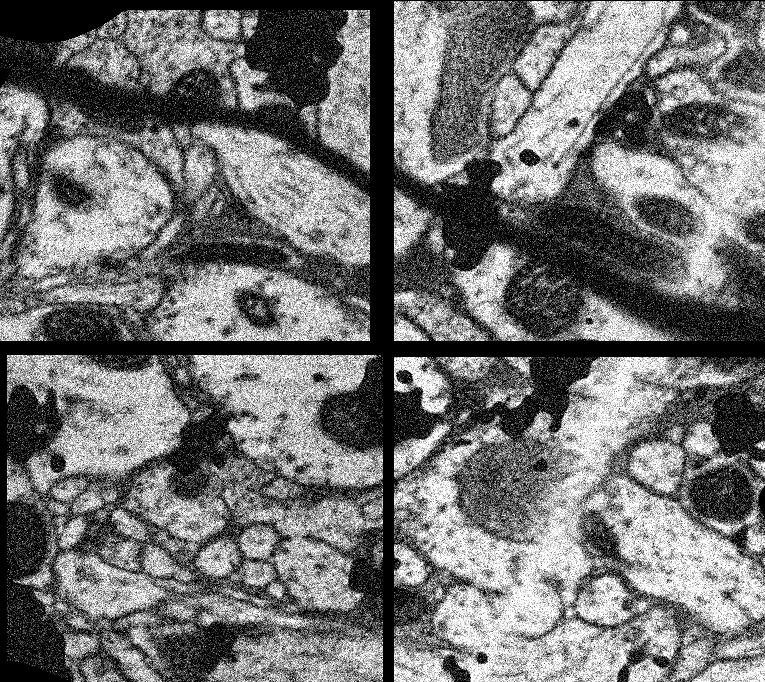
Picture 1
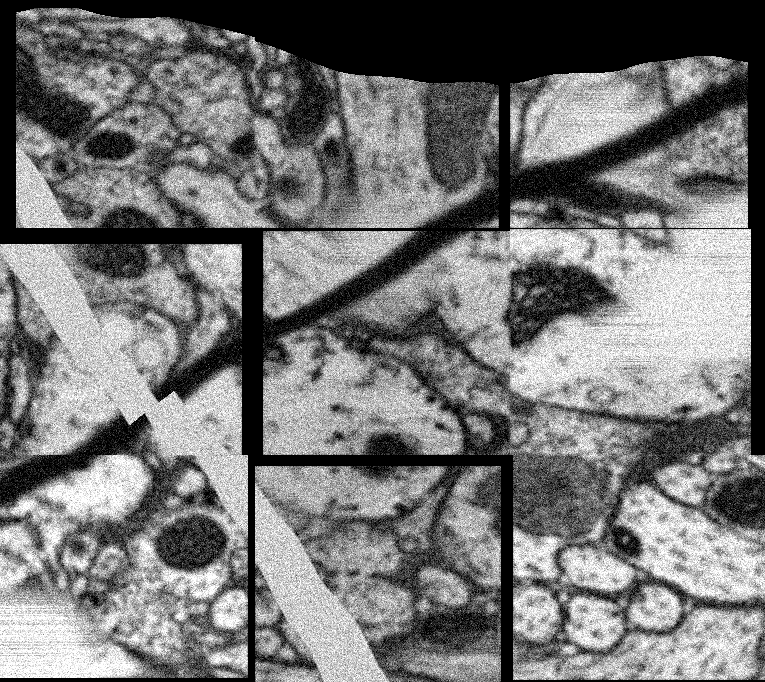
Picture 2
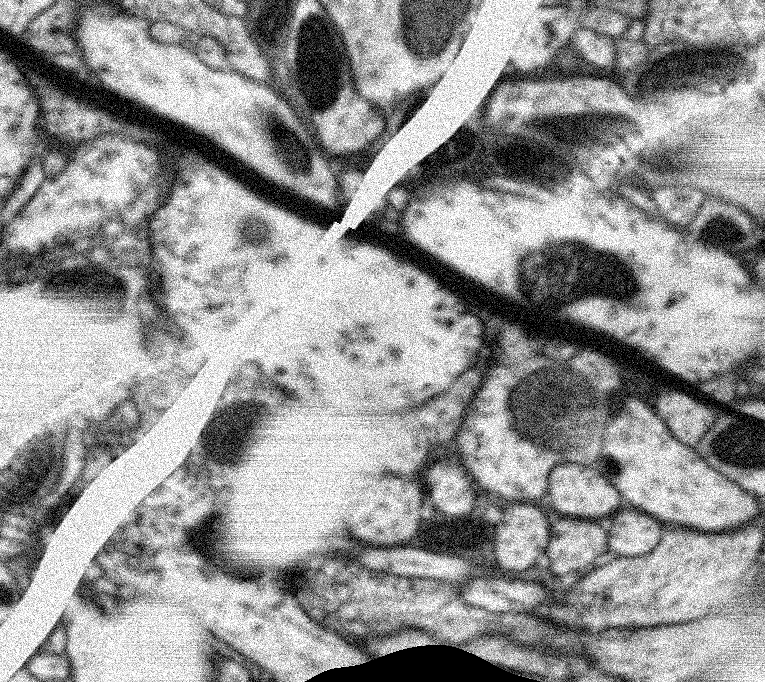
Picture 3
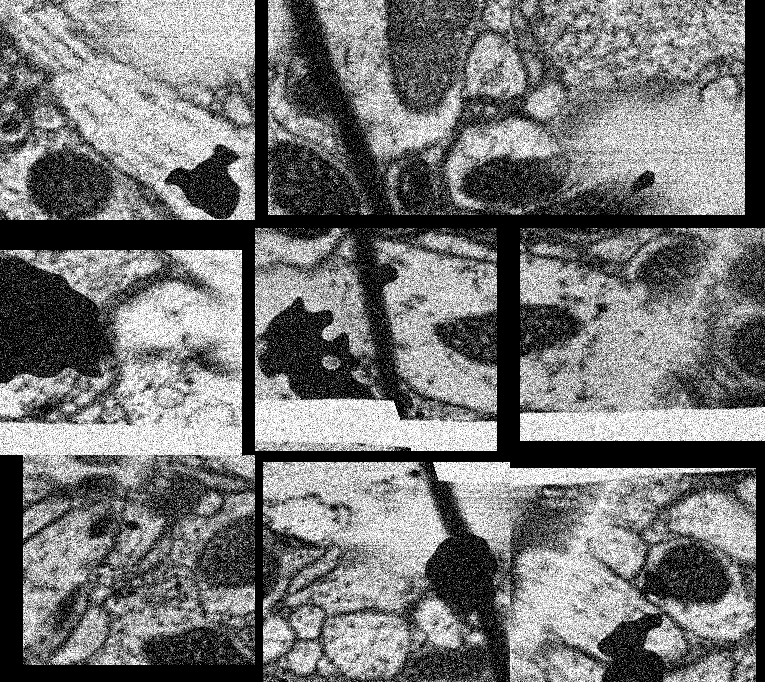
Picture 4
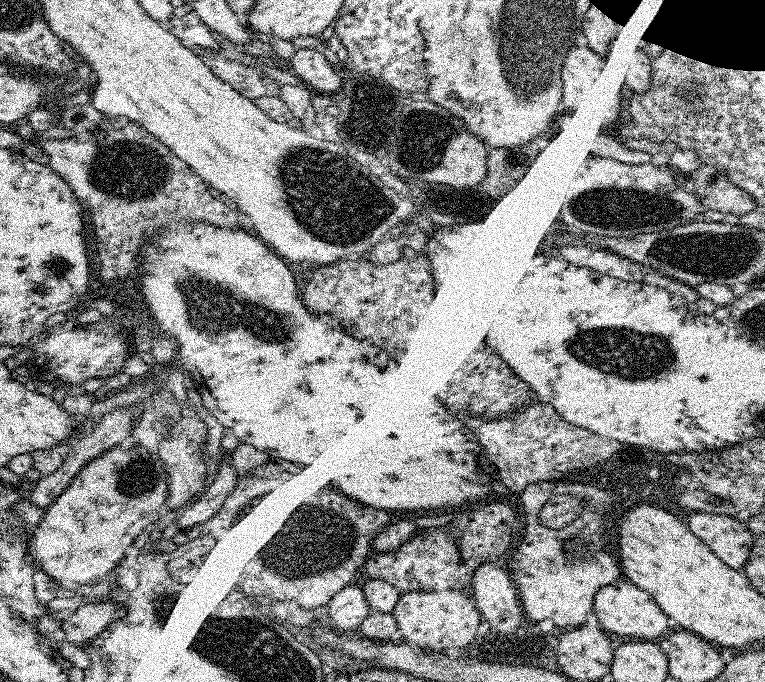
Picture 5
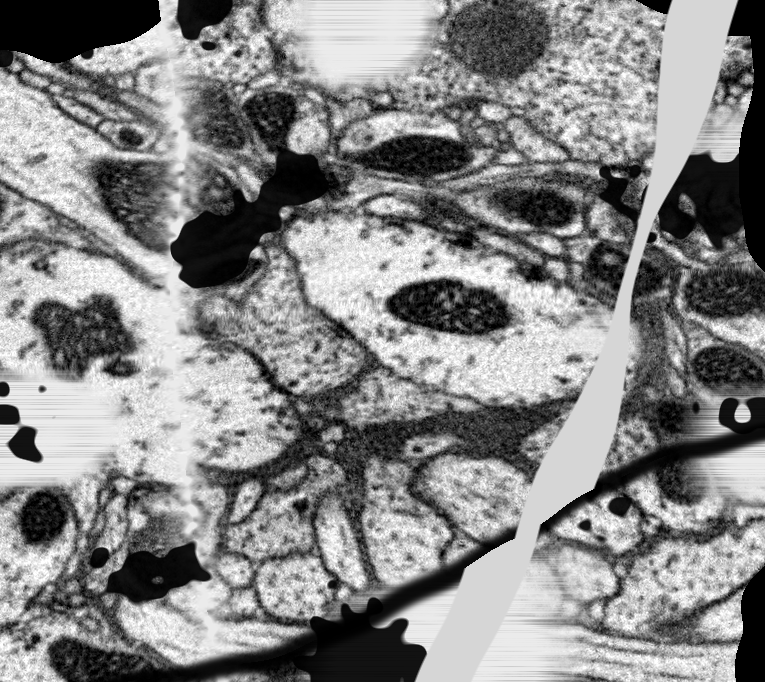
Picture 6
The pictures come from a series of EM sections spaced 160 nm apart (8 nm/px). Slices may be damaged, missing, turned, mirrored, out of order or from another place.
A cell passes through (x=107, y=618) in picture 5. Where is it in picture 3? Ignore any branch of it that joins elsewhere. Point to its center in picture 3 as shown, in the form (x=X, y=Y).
(x=73, y=451)

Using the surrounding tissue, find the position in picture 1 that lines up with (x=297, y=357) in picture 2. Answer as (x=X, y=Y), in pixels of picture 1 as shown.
(x=265, y=303)

